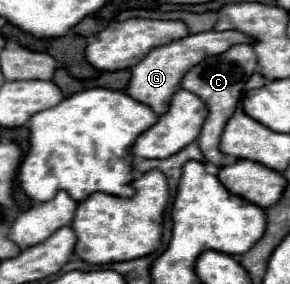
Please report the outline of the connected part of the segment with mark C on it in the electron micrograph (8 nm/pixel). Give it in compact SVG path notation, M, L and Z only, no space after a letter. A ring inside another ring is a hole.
M235 45L229 51L225 51L223 55L209 57L185 73L181 87L199 95L205 101L205 105L209 107L209 115L207 115L205 125L201 129L201 135L197 139L207 163L223 167L223 165L229 165L233 161L231 157L227 157L219 151L219 139L223 133L223 125L229 121L231 113L235 111L235 107L243 95L243 87L249 81L249 77L255 73L255 69L257 69L257 61L255 61L253 47L251 45Z

